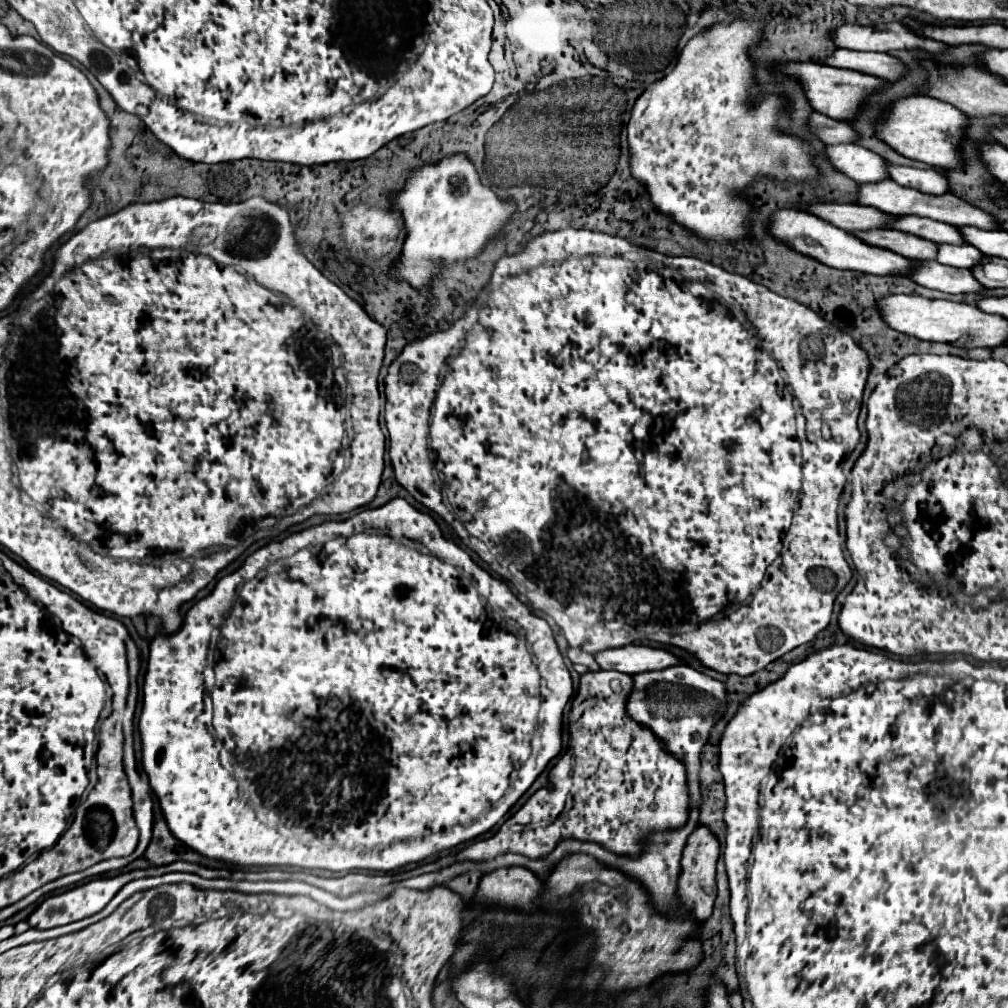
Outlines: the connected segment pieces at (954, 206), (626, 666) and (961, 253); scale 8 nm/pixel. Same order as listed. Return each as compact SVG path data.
M882 179L878 183L862 183L858 185L858 199L856 199L858 205L864 205L864 207L874 207L882 213L888 213L888 215L918 215L918 217L930 217L930 219L938 219L942 223L950 223L954 227L960 227L960 225L974 225L974 227L982 227L982 229L998 229L996 221L992 215L976 209L976 207L970 207L970 203L962 203L956 195L928 195L928 193L922 193L918 189L912 189L912 187L902 187L898 183L894 183L892 179Z
M624 645L606 649L594 655L600 669L614 669L626 675L636 675L642 671L656 671L662 667L670 667L674 663L682 663L678 657L664 649L654 649L646 645Z
M940 243L938 245L938 263L950 265L950 267L974 267L978 259L984 257L978 249L970 245L950 245L950 243Z

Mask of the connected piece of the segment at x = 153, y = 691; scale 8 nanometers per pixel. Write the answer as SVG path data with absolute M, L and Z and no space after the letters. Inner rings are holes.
M394 499L394 501L390 501L390 503L386 503L386 505L384 505L384 507L380 507L380 509L368 509L368 511L360 511L360 513L358 513L358 515L354 515L354 517L350 517L350 519L347 519L347 520L345 520L345 521L342 521L342 523L334 523L334 521L331 521L331 520L326 520L326 521L325 521L325 522L324 522L324 525L315 525L315 526L312 526L312 527L309 527L309 528L307 528L307 529L305 529L305 530L303 530L303 531L302 531L302 533L296 533L296 535L290 535L290 537L288 537L288 539L284 539L284 541L282 541L282 543L270 543L270 545L268 545L268 547L264 547L264 549L260 549L260 551L256 551L256 553L254 553L254 555L250 555L250 557L248 557L248 559L246 559L246 563L244 563L244 565L242 565L242 567L240 567L240 569L238 569L238 571L236 571L236 573L232 573L232 575L228 575L228 577L224 577L224 579L220 579L220 581L218 581L218 583L216 583L216 589L214 589L214 591L212 591L212 593L210 593L210 595L208 595L208 597L206 597L206 599L202 599L202 603L198 603L198 605L196 605L196 607L192 607L192 609L190 609L190 611L188 611L188 613L186 613L186 619L184 619L184 623L182 623L182 627L180 627L180 629L178 629L178 631L176 631L176 633L174 633L174 635L158 635L158 637L156 637L156 639L154 639L154 641L152 641L152 643L150 643L150 657L148 657L148 671L146 671L146 681L144 681L144 709L142 709L142 715L140 715L140 735L142 735L142 765L144 765L144 771L146 771L146 773L148 773L148 779L150 779L150 787L152 787L152 789L154 789L154 793L156 793L156 795L158 795L158 801L160 801L160 807L162 807L162 811L164 811L164 817L166 817L166 821L168 821L168 827L170 827L170 831L172 831L172 833L174 833L174 835L176 835L176 837L178 837L178 839L180 839L180 841L182 841L182 843L186 843L186 845L188 845L188 847L192 847L192 849L194 849L194 851L198 851L198 853L202 853L202 855L204 855L204 857L210 857L210 859L220 859L220 861L228 861L228 863L234 863L234 865L256 865L256 867L268 867L268 865L270 865L270 867L276 867L276 865L290 865L290 867L300 867L300 869L326 869L326 871L352 871L352 869L372 869L372 871L396 871L396 869L400 869L400 867L404 867L404 865L408 865L408 863L418 863L418 861L424 861L424 859L426 859L426 857L432 857L432 855L436 855L436 853L442 853L442 851L446 851L446 849L454 849L454 847L456 847L456 845L460 845L460 843L466 843L466 841L470 841L470 839L474 839L474 837L478 837L478 835L482 835L482 833L486 833L486 831L490 831L490 829L492 829L492 827L494 827L494 825L496 825L496 823L498 823L498 821L500 821L500 820L501 820L501 819L502 819L502 818L503 818L503 817L504 817L504 815L506 815L506 813L507 813L507 812L508 812L508 811L509 811L509 809L510 809L510 808L511 808L511 807L512 807L512 806L513 806L513 805L514 805L514 804L515 804L515 803L516 803L516 802L517 802L517 801L518 801L518 800L519 800L519 799L520 799L520 797L521 797L521 796L522 796L522 795L523 795L523 794L524 794L524 793L525 793L525 792L526 792L526 791L527 791L527 790L528 790L528 789L529 789L529 788L530 788L530 785L532 785L532 784L533 784L533 783L534 783L534 781L535 781L535 780L536 780L536 779L537 779L537 777L538 777L538 775L540 775L540 773L542 773L542 771L544 771L544 767L546 767L546 765L548 765L548 761L550 761L550 759L552 759L552 757L556 757L556 753L560 753L560 749L562 749L562 741L560 741L560 727L562 727L562 709L564 709L564 705L566 705L566 703L568 703L568 699L570 699L570 697L572 697L572 679L570 679L570 673L568 673L568 669L566 669L566 665L564 665L564 659L562 659L562 655L560 655L560 651L558 651L558 645L556 645L556 641L554 641L554 637L552 637L552 631L550 631L550 627L548 627L548 623L546 623L546 621L542 621L542 619L538 619L538 617L536 617L536 615L534 615L534 613L532 613L532 611L530 611L530 609L528 609L528 607L526 607L526 605L522 605L522 603L520 603L520 601L518 601L518 599L516 599L516 597L514 597L514 595L512 595L512 593L510 593L510 591L508 591L508 587L506 587L506 585L504 585L504 583L502 583L502 581L496 581L496 579L492 579L492 577L490 577L490 575L488 575L488 573L486 573L486 571L484 571L484 569L480 569L480 567L478 567L478 565L476 565L476 563L474 563L474 561L472 561L472 559L470 559L470 555L468 555L468 553L466 553L466 551L462 551L462 549L460 549L460 547L458 547L458 545L456 545L456 543L454 543L454 541L450 541L450 539L446 539L446 537L444 537L444 535L442 535L442 531L440 531L440 527L438 527L438 525L436 525L436 521L434 521L434 519L432 519L432 517L430 517L430 515L426 515L426 513L420 513L420 511L418 511L418 509L414 509L414 507L412 507L412 505L410 505L410 503L408 503L408 501L404 501L404 499ZM218 625L222 625L222 627L220 627L220 643L218 643L218 649L220 649L220 663L218 663L218 665L216 665L216 679L218 679L218 685L216 685L216 689L214 689L214 691L212 691L212 699L214 699L214 729L216 729L216 733L218 733L218 739L220 739L220 741L222 741L222 745L224 745L224 749L226 749L226 751L228 751L228 753L230 753L230 755L232 755L232 769L234 769L234 773L230 773L230 771L226 771L226 769L224 769L224 765L222 765L222 763L220 763L220 753L218 753L218 751L220 751L220 749L218 749L218 747L216 747L216 735L215 735L215 734L214 734L214 733L212 733L212 731L214 731L214 730L213 730L213 728L212 728L212 718L213 718L213 704L212 704L212 700L211 700L211 698L209 698L209 696L210 696L210 693L211 693L211 690L212 690L212 689L213 689L213 687L214 687L214 684L215 684L215 675L214 675L214 664L215 664L215 656L216 656L216 654L217 654L217 652L216 652L216 650L217 650L217 649L216 649L216 646L213 646L213 645L210 645L210 635L212 635L212 631L214 631L214 627L218 627ZM158 639L170 639L170 643L166 643L166 647L162 647L162 643L158 643Z

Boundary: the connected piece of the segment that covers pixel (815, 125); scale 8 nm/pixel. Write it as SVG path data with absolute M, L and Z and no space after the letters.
M812 113L808 119L810 131L826 145L832 143L854 143L856 133L854 129L844 121L834 121L822 113Z

